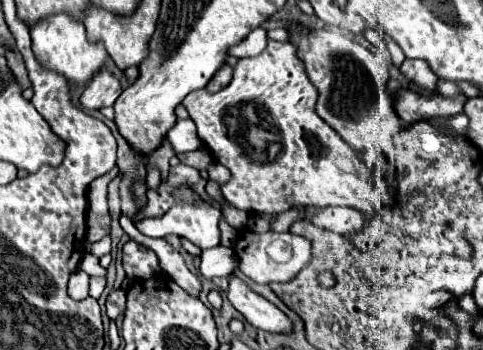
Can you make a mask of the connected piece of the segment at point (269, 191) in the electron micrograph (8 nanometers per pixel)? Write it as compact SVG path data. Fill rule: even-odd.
M268 41L264 53L240 59L228 87L218 93L194 91L182 101L190 119L198 127L198 137L210 149L214 161L230 169L230 183L222 185L222 195L242 211L284 213L296 205L346 205L360 211L380 209L382 187L376 173L358 157L358 153L314 111L316 87L306 75L294 43Z

